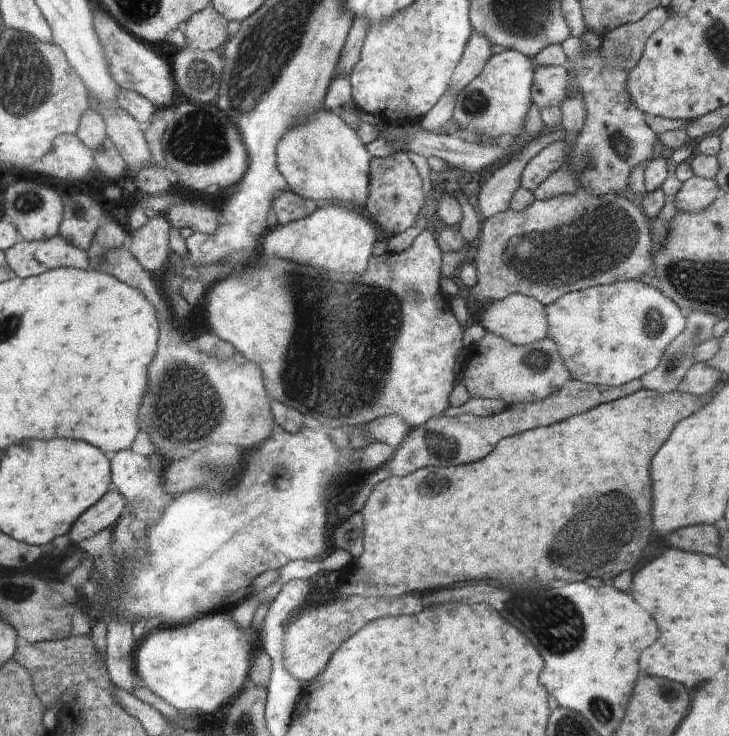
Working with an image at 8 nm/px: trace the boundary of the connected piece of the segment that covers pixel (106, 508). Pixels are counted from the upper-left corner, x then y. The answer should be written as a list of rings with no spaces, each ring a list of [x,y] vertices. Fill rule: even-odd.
[[[115,488],[110,489],[110,492],[100,502],[93,504],[73,524],[73,531],[70,532],[71,542],[78,544],[98,534],[100,530],[116,524],[124,512],[124,506],[126,506],[125,497]]]

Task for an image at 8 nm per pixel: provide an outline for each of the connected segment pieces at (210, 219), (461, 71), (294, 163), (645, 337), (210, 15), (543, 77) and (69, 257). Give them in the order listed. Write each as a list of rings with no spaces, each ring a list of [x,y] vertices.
[[[181,199],[178,204],[172,204],[166,217],[173,228],[190,228],[194,232],[214,234],[218,228],[220,214],[206,203],[198,204]]]
[[[474,32],[466,47],[462,64],[457,64],[456,72],[449,83],[449,92],[456,92],[457,95],[475,76],[478,76],[494,54],[491,50],[493,45],[486,36]]]
[[[326,110],[290,128],[278,144],[277,168],[288,182],[288,190],[319,205],[334,202],[364,207],[370,198],[371,162],[372,154],[364,148],[354,128]]]
[[[632,280],[561,296],[562,300],[545,306],[546,316],[550,316],[546,338],[557,341],[574,380],[620,386],[641,379],[658,366],[687,323],[676,304],[664,294],[656,285]]]
[[[210,4],[205,11],[193,15],[184,26],[186,44],[203,51],[221,50],[230,39],[228,23],[229,20]]]
[[[565,65],[538,66],[533,79],[533,102],[539,110],[560,106],[568,98],[570,74]]]
[[[62,236],[48,240],[22,240],[7,251],[14,272],[26,279],[56,268],[89,270],[86,250],[78,248]]]

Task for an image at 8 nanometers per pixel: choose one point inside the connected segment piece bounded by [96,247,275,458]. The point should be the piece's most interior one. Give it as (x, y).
(193, 396)

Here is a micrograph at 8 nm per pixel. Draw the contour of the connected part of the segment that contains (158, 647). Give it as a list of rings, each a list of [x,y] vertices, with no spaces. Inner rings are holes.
[[[210,614],[178,628],[154,630],[140,642],[138,648],[135,647],[134,684],[148,688],[156,697],[176,708],[181,715],[188,715],[189,712],[212,714],[234,694],[238,694],[240,686],[244,684],[250,668],[251,642],[252,636],[240,630],[232,618],[222,618],[220,614]]]

